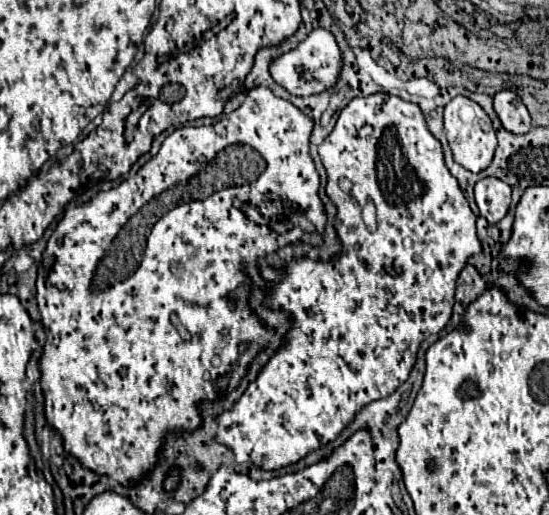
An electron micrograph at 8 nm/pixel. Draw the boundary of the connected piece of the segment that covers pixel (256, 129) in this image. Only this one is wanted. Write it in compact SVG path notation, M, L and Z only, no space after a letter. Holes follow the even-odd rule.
M258 86L254 90L248 90L244 104L238 110L224 114L220 122L212 126L186 126L186 128L174 130L162 142L160 152L152 160L148 160L132 178L128 178L126 182L122 182L120 186L108 192L100 192L84 206L66 210L64 218L54 228L48 240L48 246L44 250L44 260L50 260L50 268L48 264L42 264L38 272L38 280L36 280L36 306L40 310L42 324L46 328L46 346L42 350L38 368L40 368L40 384L44 392L46 422L54 430L58 430L58 434L62 436L64 450L72 454L84 468L100 476L114 478L122 486L128 486L128 488L138 484L144 476L148 476L158 466L158 454L162 450L164 438L172 432L194 432L202 428L204 418L200 418L198 404L216 400L222 378L224 378L224 384L226 382L240 384L240 380L248 374L250 362L254 362L258 352L268 346L268 338L272 336L272 330L250 308L248 296L252 292L252 280L244 272L244 266L246 262L260 260L280 250L282 246L300 244L300 242L308 246L324 244L324 228L326 228L328 218L326 218L324 202L318 196L320 174L310 156L312 130L314 130L314 120L310 116L298 110L292 102L274 96L270 88ZM192 180L194 180L194 192L190 184ZM174 186L190 186L186 190L188 200L184 200L184 194L178 200L174 194L166 194L170 196L168 206L166 204L162 206L162 194L172 190ZM252 206L258 210L260 218L264 218L266 226L260 226L262 224L260 220L258 222L252 220L252 214L250 214ZM302 222L306 222L310 228L300 226ZM216 354L220 356L220 366L212 366L212 356Z

